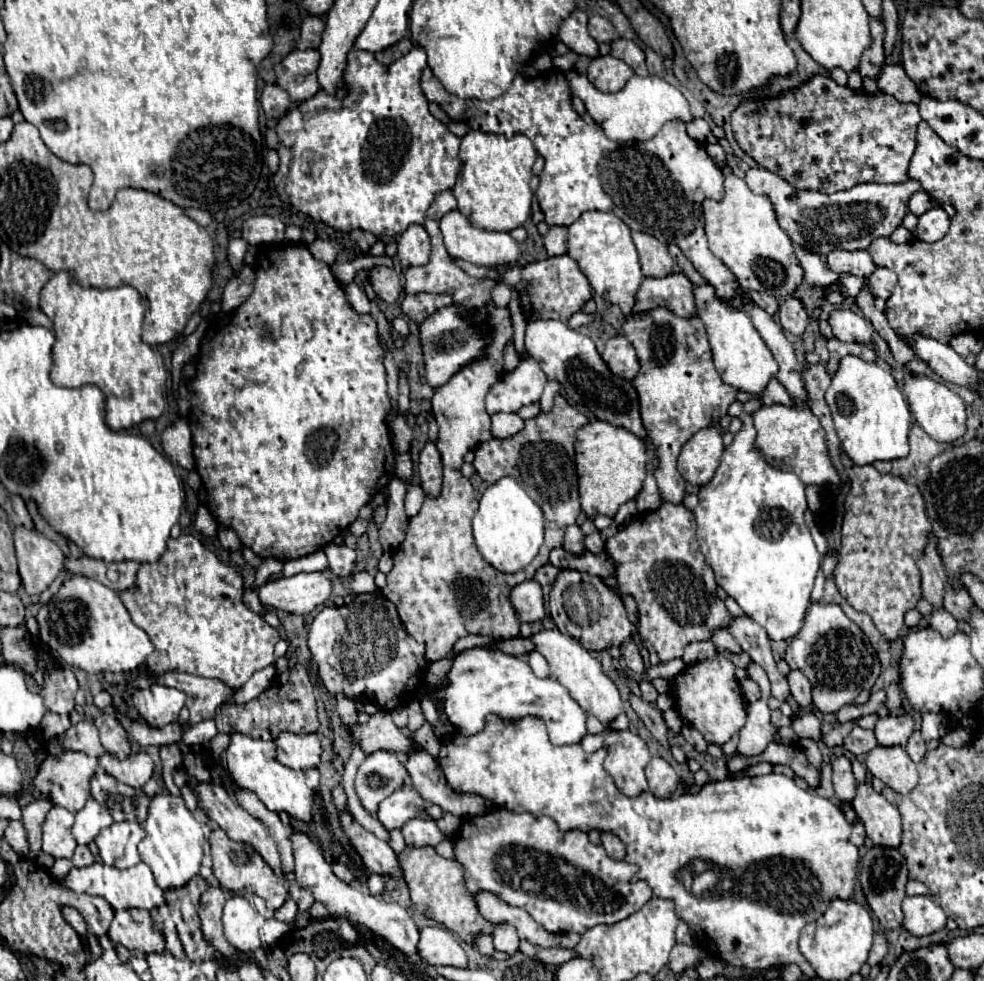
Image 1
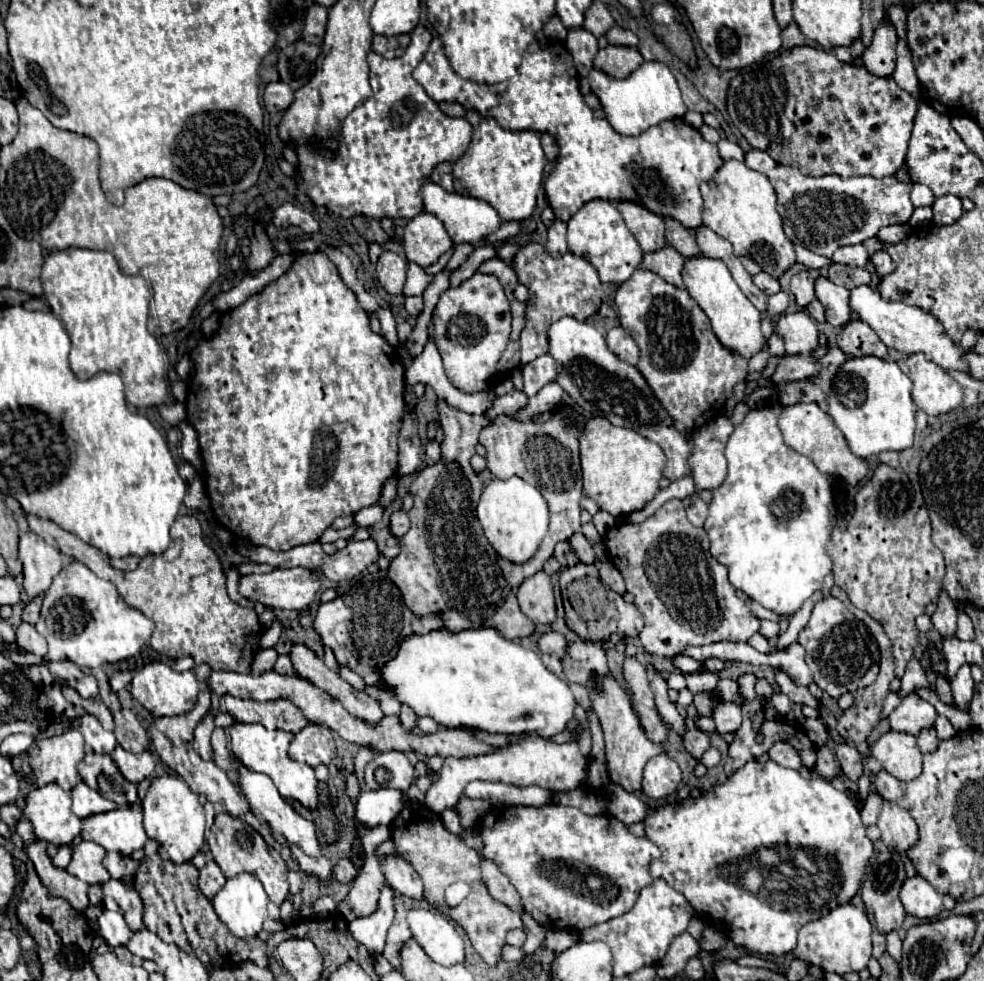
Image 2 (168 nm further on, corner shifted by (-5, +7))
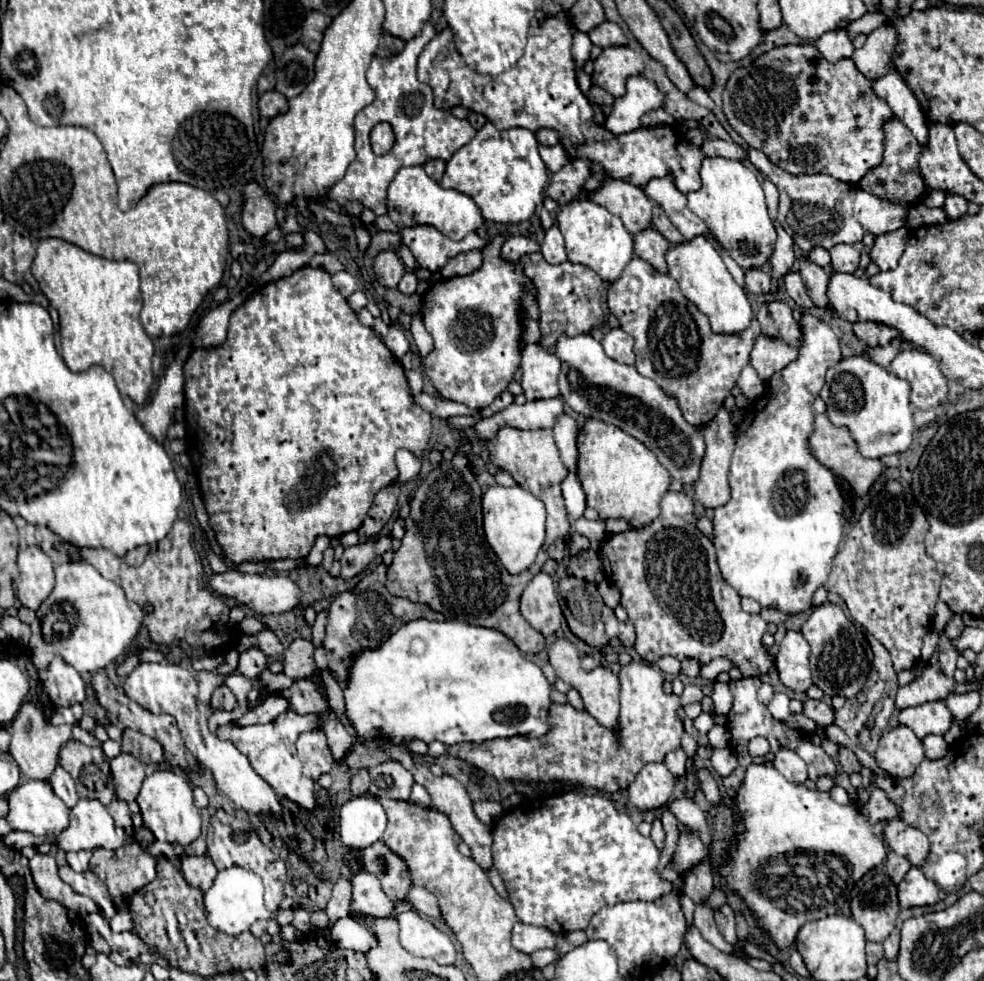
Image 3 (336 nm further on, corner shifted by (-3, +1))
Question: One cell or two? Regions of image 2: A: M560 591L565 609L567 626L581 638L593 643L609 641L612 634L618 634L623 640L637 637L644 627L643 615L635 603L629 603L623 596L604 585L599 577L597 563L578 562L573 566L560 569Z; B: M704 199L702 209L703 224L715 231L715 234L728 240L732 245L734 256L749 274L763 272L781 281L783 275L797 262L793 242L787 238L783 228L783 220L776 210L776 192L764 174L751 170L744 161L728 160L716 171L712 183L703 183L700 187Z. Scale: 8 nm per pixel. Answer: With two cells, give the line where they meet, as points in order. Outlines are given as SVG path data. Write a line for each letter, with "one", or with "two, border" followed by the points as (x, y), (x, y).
A: one
B: one

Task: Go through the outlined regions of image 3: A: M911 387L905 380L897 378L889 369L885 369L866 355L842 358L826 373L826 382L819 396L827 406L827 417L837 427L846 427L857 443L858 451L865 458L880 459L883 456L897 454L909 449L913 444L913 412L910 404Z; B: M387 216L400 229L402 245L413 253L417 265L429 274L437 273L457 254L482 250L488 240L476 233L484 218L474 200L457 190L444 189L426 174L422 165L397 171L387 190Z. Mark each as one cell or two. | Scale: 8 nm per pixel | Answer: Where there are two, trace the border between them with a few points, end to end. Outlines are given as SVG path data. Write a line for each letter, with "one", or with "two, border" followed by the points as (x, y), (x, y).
A: one
B: two, border (400, 229), (427, 224), (456, 240), (471, 231), (475, 232)

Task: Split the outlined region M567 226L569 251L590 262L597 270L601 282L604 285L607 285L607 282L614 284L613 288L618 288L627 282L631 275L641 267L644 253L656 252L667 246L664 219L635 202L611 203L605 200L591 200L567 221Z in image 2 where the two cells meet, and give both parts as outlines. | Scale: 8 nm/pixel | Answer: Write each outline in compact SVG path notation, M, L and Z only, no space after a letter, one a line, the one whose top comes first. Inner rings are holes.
M591 200L567 221L567 226L569 251L590 262L604 285L609 282L614 284L613 288L618 288L641 267L644 252L635 236L627 229L623 215L614 203Z
M635 202L614 205L623 215L627 229L635 236L644 253L656 252L667 246L664 219Z

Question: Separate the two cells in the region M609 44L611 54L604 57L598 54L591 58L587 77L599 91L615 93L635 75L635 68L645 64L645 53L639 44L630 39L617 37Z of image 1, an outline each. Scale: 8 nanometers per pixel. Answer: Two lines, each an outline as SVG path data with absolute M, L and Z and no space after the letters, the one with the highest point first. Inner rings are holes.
M617 37L609 44L612 47L613 57L626 62L626 65L629 65L631 69L635 70L641 64L645 64L644 50L636 42Z
M598 54L591 58L587 70L590 83L604 93L615 93L624 88L632 75L635 75L635 70L612 54L604 57Z

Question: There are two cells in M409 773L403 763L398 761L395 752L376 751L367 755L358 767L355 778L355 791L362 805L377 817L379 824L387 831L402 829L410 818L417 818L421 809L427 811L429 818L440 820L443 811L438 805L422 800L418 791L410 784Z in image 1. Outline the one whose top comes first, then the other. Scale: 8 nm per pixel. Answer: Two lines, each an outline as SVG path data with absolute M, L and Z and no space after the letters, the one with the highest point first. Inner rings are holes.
M376 751L367 755L358 767L355 791L362 805L375 815L380 802L409 781L409 773L395 752Z
M408 782L398 789L398 792L392 793L380 802L375 817L387 831L400 830L410 818L417 818L421 809L427 811L429 818L440 820L443 817L442 809L422 800L418 791Z

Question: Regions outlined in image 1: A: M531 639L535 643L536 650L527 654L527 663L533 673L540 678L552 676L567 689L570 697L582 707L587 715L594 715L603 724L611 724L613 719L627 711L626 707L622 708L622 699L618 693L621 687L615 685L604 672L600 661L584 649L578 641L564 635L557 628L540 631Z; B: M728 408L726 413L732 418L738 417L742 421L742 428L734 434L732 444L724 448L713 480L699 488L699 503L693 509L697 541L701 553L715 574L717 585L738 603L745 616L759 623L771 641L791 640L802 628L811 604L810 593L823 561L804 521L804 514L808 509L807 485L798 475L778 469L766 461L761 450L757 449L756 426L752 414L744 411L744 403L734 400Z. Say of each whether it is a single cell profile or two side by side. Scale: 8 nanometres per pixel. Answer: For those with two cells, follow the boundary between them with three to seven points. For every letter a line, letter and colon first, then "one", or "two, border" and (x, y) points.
A: two, border (535, 650), (545, 659), (551, 675)
B: one

